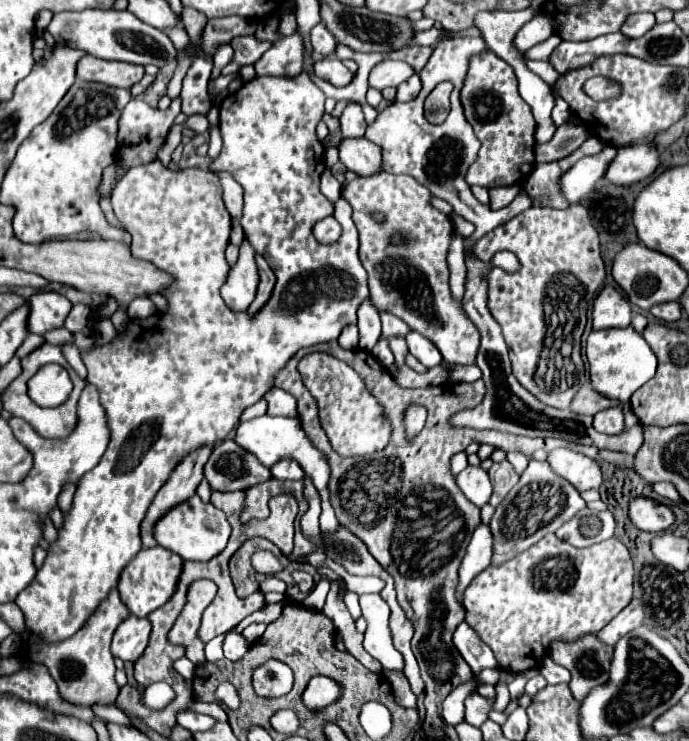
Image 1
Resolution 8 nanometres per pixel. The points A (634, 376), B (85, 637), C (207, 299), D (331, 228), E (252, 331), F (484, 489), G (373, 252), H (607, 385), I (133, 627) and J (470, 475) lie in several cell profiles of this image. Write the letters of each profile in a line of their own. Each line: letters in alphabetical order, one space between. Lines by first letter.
A H
B
C E
D
F J
G
I

